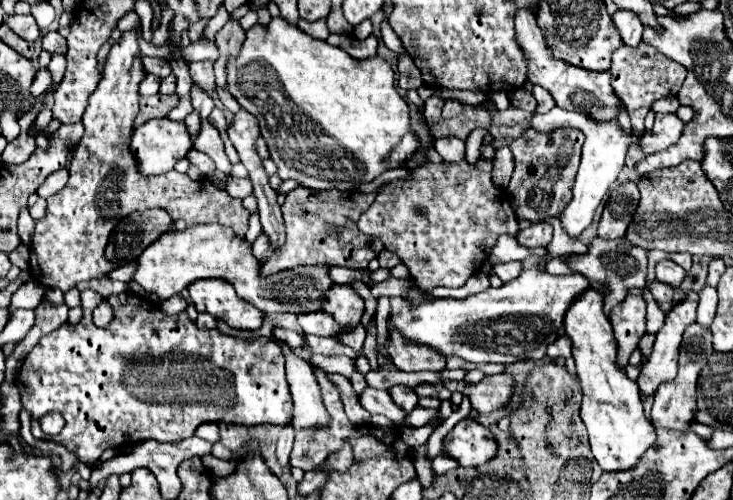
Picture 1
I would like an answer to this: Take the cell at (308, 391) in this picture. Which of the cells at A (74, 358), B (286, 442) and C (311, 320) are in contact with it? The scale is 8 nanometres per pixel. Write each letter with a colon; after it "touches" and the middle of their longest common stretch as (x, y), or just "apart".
A: touches (286, 380)
B: touches (293, 425)
C: apart

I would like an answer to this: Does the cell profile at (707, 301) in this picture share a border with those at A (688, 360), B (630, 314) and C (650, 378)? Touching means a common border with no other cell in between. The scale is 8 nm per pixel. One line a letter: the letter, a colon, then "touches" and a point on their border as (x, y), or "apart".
A: touches (702, 326)
B: apart
C: touches (696, 308)

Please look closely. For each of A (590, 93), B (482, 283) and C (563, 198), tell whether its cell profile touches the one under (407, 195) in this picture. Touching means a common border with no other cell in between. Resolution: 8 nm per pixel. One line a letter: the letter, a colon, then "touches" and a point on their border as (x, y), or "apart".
A: apart
B: touches (454, 287)
C: touches (510, 203)

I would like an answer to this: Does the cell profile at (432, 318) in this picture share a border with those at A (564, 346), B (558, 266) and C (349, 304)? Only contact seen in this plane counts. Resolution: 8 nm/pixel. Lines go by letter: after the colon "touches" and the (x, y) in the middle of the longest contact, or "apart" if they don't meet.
A: touches (549, 345)
B: touches (556, 274)
C: apart

